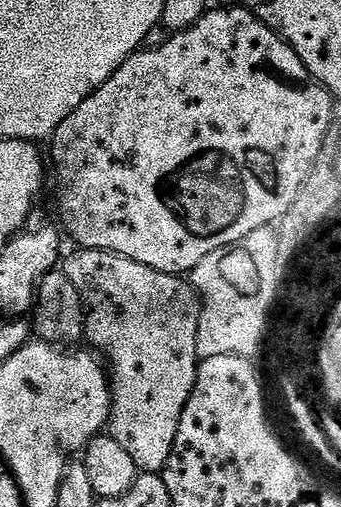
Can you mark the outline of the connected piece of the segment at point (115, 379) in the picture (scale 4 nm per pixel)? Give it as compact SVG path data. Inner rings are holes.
M76 248L73 251L69 258L67 255L62 269L70 276L74 288L78 288L84 305L87 345L103 355L110 367L112 411L107 433L133 458L137 471L160 474L166 460L170 460L170 448L174 448L174 436L178 436L178 420L182 420L186 400L190 400L190 392L194 392L196 368L202 361L198 352L200 296L191 281L158 272L146 264L138 264L138 260L101 250Z

